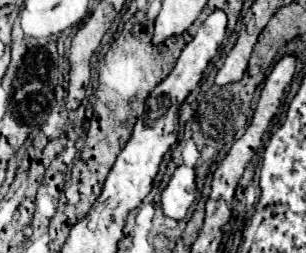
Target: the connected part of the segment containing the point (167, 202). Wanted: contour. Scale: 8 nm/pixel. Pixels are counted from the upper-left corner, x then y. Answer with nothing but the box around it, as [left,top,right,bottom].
[162,166,196,220]

